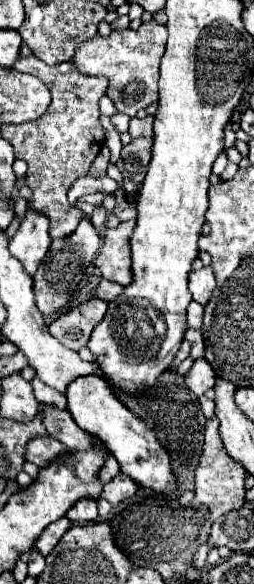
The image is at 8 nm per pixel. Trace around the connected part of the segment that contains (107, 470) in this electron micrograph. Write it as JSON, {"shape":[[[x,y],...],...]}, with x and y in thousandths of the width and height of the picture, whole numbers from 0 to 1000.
{"shape":[[[425,779],[425,783],[417,783],[417,789],[409,789],[409,796],[402,796],[402,800],[394,800],[394,807],[386,807],[386,820],[402,824],[402,830],[417,830],[417,824],[433,824],[457,810],[472,810],[465,789],[457,789],[441,779]]]}

